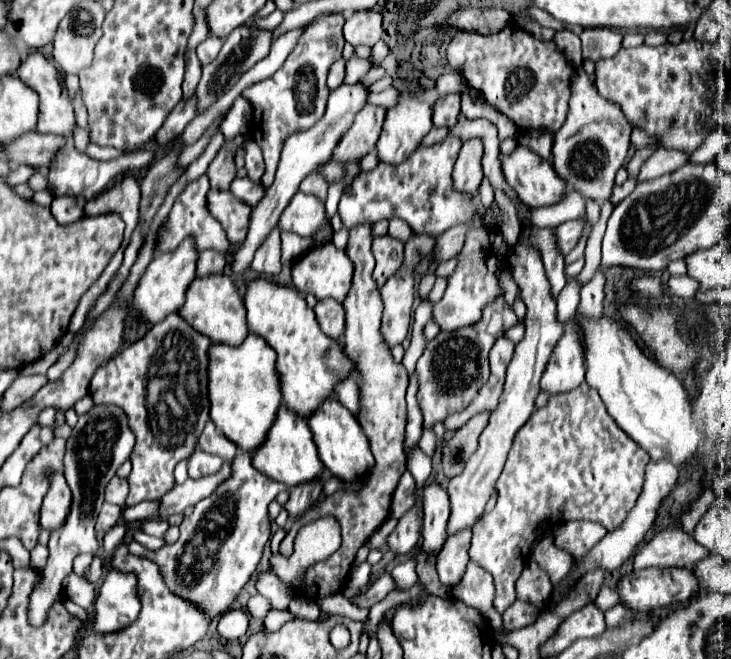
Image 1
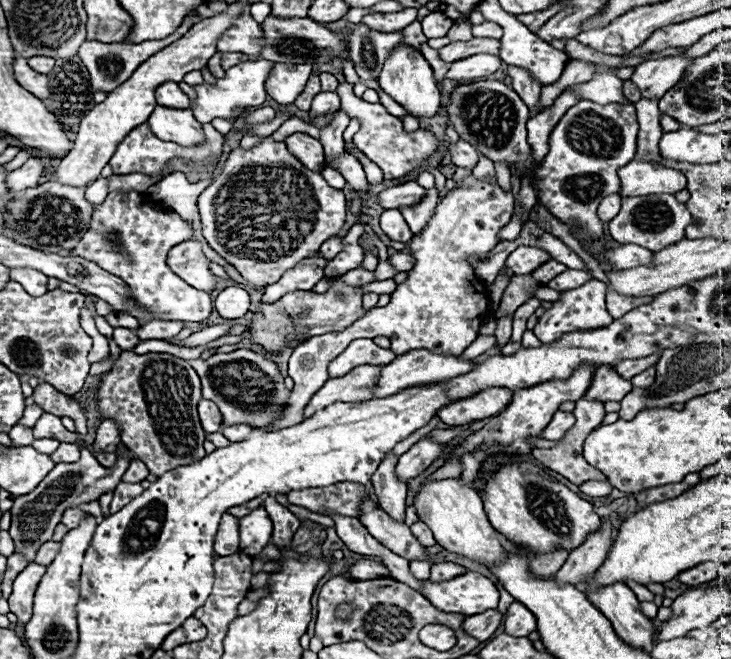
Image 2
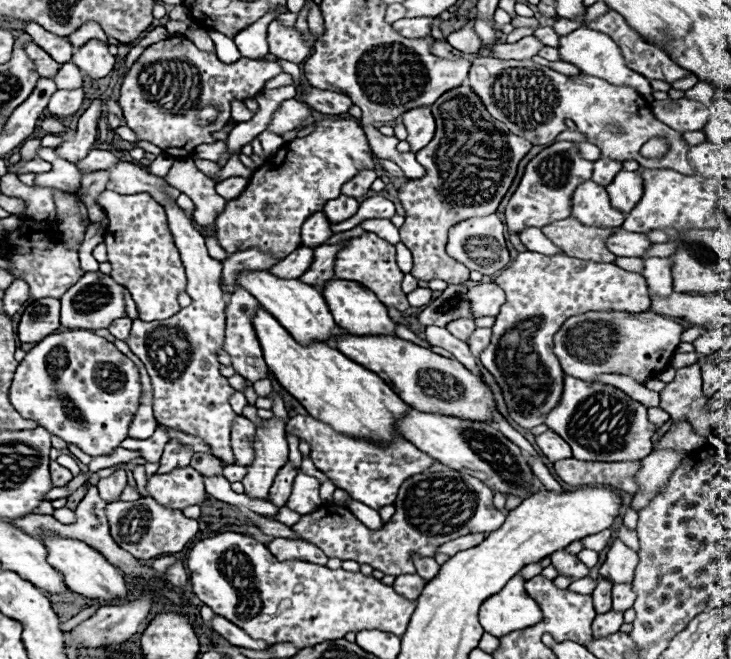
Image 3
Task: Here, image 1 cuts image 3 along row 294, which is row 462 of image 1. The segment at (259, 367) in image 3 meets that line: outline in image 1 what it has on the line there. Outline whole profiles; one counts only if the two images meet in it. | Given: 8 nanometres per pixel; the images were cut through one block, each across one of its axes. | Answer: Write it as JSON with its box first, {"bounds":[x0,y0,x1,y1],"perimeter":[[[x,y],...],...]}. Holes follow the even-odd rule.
{"bounds":[128,452,286,618],"perimeter":[[[240,452],[232,460],[230,478],[226,478],[214,494],[194,506],[194,512],[180,524],[180,538],[174,544],[152,552],[132,540],[128,550],[130,554],[156,562],[168,588],[172,588],[178,596],[200,604],[212,618],[220,616],[234,604],[242,586],[256,572],[264,544],[270,538],[266,508],[282,490],[286,490],[284,484],[258,472],[250,462],[248,452]]]}

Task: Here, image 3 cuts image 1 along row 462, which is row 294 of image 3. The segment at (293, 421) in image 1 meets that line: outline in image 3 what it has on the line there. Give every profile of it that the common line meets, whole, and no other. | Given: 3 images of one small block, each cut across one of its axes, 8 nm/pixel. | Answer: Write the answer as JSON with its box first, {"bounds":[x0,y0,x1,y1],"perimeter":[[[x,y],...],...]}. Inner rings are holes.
{"bounds":[238,270,344,346],"perimeter":[[[266,270],[242,272],[238,276],[238,284],[256,296],[256,300],[296,338],[296,342],[304,342],[304,346],[308,346],[308,342],[328,342],[332,334],[344,334],[344,330],[332,320],[322,292],[318,292],[314,286],[300,280],[282,280]]]}

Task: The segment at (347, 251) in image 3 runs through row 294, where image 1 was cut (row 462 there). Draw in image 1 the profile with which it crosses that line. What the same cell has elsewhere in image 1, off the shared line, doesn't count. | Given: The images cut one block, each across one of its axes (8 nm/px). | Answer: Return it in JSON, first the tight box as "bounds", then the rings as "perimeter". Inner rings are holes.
{"bounds":[280,224,408,600],"perimeter":[[[360,224],[356,228],[350,228],[346,254],[354,264],[354,278],[352,278],[352,288],[346,294],[346,300],[342,302],[342,306],[346,312],[344,346],[346,346],[348,356],[356,362],[358,374],[364,378],[364,384],[360,388],[362,410],[360,410],[358,422],[362,424],[364,434],[370,440],[376,464],[370,470],[370,474],[366,476],[366,486],[360,492],[338,490],[336,494],[320,500],[316,506],[312,506],[308,512],[304,512],[304,516],[300,516],[292,524],[292,528],[288,530],[286,538],[280,544],[280,554],[289,557],[292,554],[294,538],[304,524],[310,524],[324,516],[332,516],[340,522],[340,528],[342,528],[340,548],[326,560],[308,568],[308,572],[306,572],[304,584],[312,584],[312,586],[304,588],[304,594],[312,600],[326,596],[326,594],[340,592],[344,588],[358,548],[364,546],[364,542],[370,538],[370,534],[388,518],[388,504],[392,502],[392,492],[396,488],[396,480],[400,480],[402,472],[406,470],[406,454],[404,454],[406,400],[404,400],[404,394],[406,394],[406,386],[408,386],[408,374],[406,374],[404,364],[394,362],[394,356],[380,332],[382,300],[380,300],[380,290],[378,290],[376,282],[372,280],[374,256],[370,252],[370,244],[372,244],[372,226],[370,224]],[[334,508],[338,508],[338,516],[336,516]]]}

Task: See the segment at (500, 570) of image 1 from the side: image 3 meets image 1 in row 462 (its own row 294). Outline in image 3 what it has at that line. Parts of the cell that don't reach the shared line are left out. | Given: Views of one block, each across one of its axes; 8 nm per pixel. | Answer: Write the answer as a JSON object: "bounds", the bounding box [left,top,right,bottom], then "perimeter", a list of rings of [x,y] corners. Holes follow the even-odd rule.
{"bounds":[480,252,650,428],"perimeter":[[[520,252],[494,282],[506,292],[506,302],[492,326],[488,348],[480,352],[480,362],[496,378],[512,420],[522,428],[544,424],[542,416],[562,396],[564,372],[552,352],[552,336],[568,318],[608,310],[648,312],[650,306],[642,274],[622,270],[616,264],[578,260],[566,254],[544,256],[538,252]]]}

